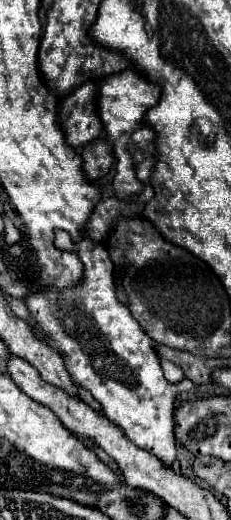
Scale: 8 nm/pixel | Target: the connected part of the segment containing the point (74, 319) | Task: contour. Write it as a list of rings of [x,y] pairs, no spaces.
[[[57,231],[55,245],[59,249],[77,251],[83,261],[85,275],[83,285],[73,291],[69,289],[55,295],[37,293],[27,299],[27,307],[45,335],[43,341],[65,355],[65,367],[73,381],[91,391],[91,395],[101,403],[105,415],[117,423],[137,447],[171,465],[175,459],[173,399],[181,391],[195,391],[197,385],[187,377],[179,383],[169,383],[163,377],[151,337],[131,317],[131,311],[115,297],[115,265],[103,243],[95,243],[91,239],[73,243],[67,233]]]

